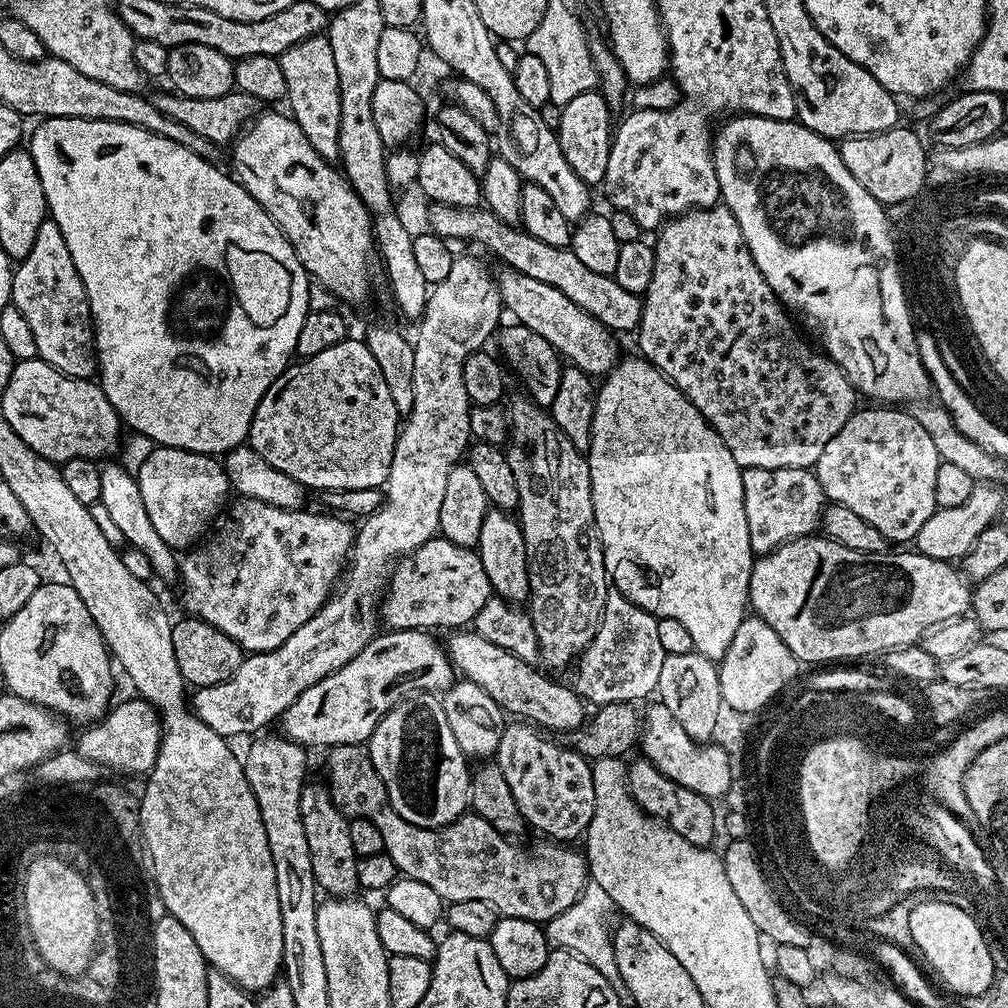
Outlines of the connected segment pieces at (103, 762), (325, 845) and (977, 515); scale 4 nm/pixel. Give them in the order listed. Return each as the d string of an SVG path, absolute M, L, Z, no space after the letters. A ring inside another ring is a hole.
M141 698L113 703L103 720L93 723L80 736L78 750L86 758L90 758L101 769L113 768L116 772L152 771L158 758L161 738L161 716L156 709Z
M305 783L300 799L302 830L306 830L306 842L310 845L310 866L314 866L317 889L332 898L348 898L358 888L357 854L350 842L349 817L337 808L323 783Z
M980 482L973 487L970 498L962 502L962 506L950 506L949 508L937 508L936 513L918 530L914 541L915 551L922 553L926 558L938 558L956 562L967 555L976 545L976 539L987 527L997 523L1001 515L1001 509L1006 504L1006 499L995 483Z

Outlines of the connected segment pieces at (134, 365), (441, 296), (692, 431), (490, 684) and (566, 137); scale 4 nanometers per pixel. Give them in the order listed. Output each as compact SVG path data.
M49 116L41 119L40 124L32 132L32 145L30 151L34 158L34 166L38 166L38 178L42 178L42 190L46 194L48 203L48 216L62 230L62 238L66 238L66 247L70 249L70 258L74 258L74 266L82 278L82 286L86 290L88 305L92 311L92 327L96 338L96 358L98 361L98 383L100 389L106 394L110 406L119 414L121 421L130 426L133 433L140 433L150 438L156 446L165 448L181 448L191 452L202 452L205 454L227 454L234 448L239 448L248 439L248 431L254 418L254 410L258 410L258 402L262 402L262 394L270 390L272 383L283 374L293 359L296 343L298 342L298 330L302 330L302 322L310 311L308 306L308 285L310 277L308 271L302 266L298 254L290 246L290 242L282 234L282 230L266 214L266 210L247 190L241 186L240 181L233 178L227 171L223 172L210 160L203 160L194 150L186 150L178 142L170 142L170 138L162 138L150 130L142 130L138 126L130 126L122 122L110 122L109 120L87 120L86 118L66 118L65 116Z
M457 255L450 266L448 277L442 278L442 282L435 284L429 291L426 310L418 321L420 329L417 330L416 336L414 335L414 406L403 421L396 438L388 482L382 489L384 501L380 503L380 509L373 516L367 517L361 523L364 525L359 525L350 553L350 567L339 585L340 593L338 588L335 595L321 606L316 616L310 618L310 622L298 626L298 630L294 630L294 634L290 634L290 638L286 638L286 642L282 642L280 648L245 655L238 670L234 670L234 674L226 678L226 682L198 688L191 693L192 711L219 736L233 738L232 736L244 736L247 732L256 734L267 729L264 727L271 720L272 723L279 721L284 711L296 701L298 694L302 694L302 690L310 690L314 682L322 682L322 678L346 666L346 662L353 660L371 642L373 636L377 635L378 609L386 595L390 573L396 561L401 556L418 550L440 531L446 478L450 478L450 470L454 470L454 466L461 463L462 457L470 447L472 436L472 408L466 394L466 385L462 382L462 366L468 355L481 351L491 336L493 339L501 323L500 316L502 317L500 291L496 289L493 273L488 273L474 257Z
M621 359L616 367L603 377L602 383L597 387L592 441L586 453L590 470L594 522L604 551L604 565L608 571L611 587L615 591L621 592L626 598L630 598L630 602L642 606L642 610L646 610L654 617L674 618L682 622L682 626L686 626L687 632L690 633L690 638L694 638L695 651L700 652L710 661L719 662L723 660L726 650L730 650L730 642L734 642L734 634L738 634L738 626L742 626L750 608L748 587L752 577L754 553L750 546L750 526L746 526L742 470L738 462L734 462L734 454L726 450L726 442L722 442L720 435L709 426L701 412L688 401L686 394L682 394L682 390L678 390L678 386L666 379L648 360L635 359Z
M456 630L452 636L446 640L446 651L448 658L452 662L453 669L463 679L474 682L498 702L498 706L503 708L505 713L514 715L521 721L541 729L549 730L553 728L556 732L568 732L571 728L576 728L584 720L585 701L581 700L576 693L575 687L559 684L556 680L551 680L536 664L522 662L522 658L514 658L500 646L494 646L494 642L486 642L474 630Z
M583 92L578 94L578 98L570 98L570 102L560 109L560 125L554 129L562 146L562 154L566 154L566 162L570 162L570 170L574 170L574 174L578 174L578 178L590 186L603 185L606 162L610 162L614 135L611 111L613 109L603 92Z

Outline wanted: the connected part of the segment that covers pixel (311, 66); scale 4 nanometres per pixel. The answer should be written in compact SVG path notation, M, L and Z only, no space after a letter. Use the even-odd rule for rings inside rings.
M327 35L307 36L302 42L290 46L279 56L282 74L286 74L287 111L298 122L306 142L323 160L339 161L338 134L342 122L342 98L338 90L338 70L334 66L334 50L330 50Z

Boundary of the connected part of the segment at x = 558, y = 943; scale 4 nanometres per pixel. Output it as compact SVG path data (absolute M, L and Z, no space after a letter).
M589 879L574 906L562 910L562 914L547 921L543 930L549 949L564 948L567 952L573 952L575 956L581 956L586 962L590 962L590 966L594 966L594 970L598 970L598 974L602 974L602 978L606 978L606 982L614 986L621 1005L628 1006L632 1004L630 990L626 990L626 982L622 982L622 974L618 974L618 961L614 958L612 912L614 913L614 905L609 885Z

